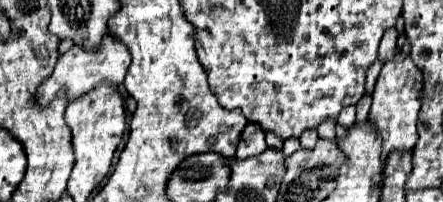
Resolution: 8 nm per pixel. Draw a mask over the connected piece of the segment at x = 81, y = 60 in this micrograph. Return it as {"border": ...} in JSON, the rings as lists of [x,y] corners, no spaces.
{"border":[[[104,35],[104,43],[100,45],[100,51],[84,51],[82,47],[74,45],[68,53],[64,53],[64,55],[58,57],[52,75],[46,77],[40,83],[40,87],[36,91],[36,105],[44,109],[58,95],[64,95],[68,101],[72,101],[72,99],[76,99],[80,95],[86,95],[88,91],[92,91],[100,83],[110,83],[110,85],[118,87],[118,85],[124,83],[128,67],[130,67],[128,49],[122,43],[114,41],[110,35]]]}

